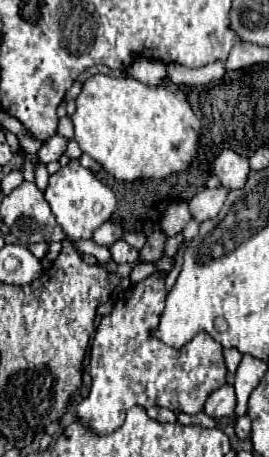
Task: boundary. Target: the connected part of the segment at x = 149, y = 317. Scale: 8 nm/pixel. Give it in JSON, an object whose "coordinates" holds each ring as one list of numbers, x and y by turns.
{"coordinates":[[155,272,153,276,133,284,131,290,127,290,115,304,113,312,97,326,89,362,93,386,89,396,75,406,79,422,95,434,115,432,123,424,125,412,137,402,165,408,177,406,185,414,197,414,201,412,207,396,225,384,227,368,223,362,223,346,207,332,199,332,179,350,151,334,151,328,157,326,165,306,165,278,167,272]]}

